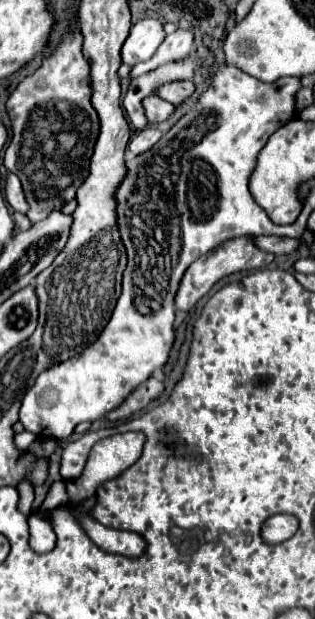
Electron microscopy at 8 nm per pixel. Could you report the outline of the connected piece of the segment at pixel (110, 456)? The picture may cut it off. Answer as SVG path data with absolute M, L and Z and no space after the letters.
M142 432L116 434L98 441L90 451L83 474L79 478L75 478L75 480L65 481L65 488L67 488L69 500L71 502L85 502L87 498L95 496L95 490L97 490L99 484L117 478L119 474L123 474L129 466L133 466L139 460L144 442L145 436Z

